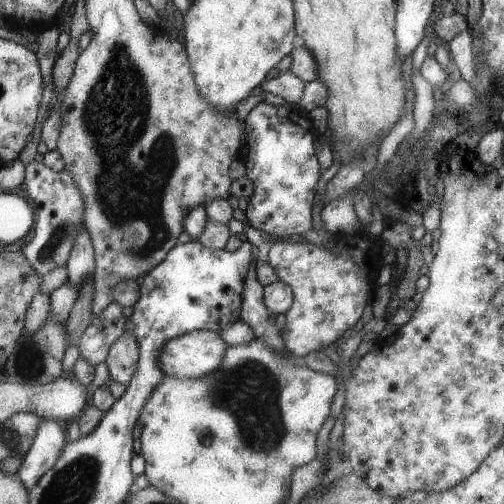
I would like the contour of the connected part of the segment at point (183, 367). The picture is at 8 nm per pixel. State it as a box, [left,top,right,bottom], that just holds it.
[157,329,227,380]

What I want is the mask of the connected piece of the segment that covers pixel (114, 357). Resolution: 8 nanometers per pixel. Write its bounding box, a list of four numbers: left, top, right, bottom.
[104,330,137,385]

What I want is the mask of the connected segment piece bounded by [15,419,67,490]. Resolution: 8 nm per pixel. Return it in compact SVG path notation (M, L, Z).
M41 419L35 438L22 458L15 475L27 490L43 476L43 473L55 464L67 441L66 432L51 419Z

